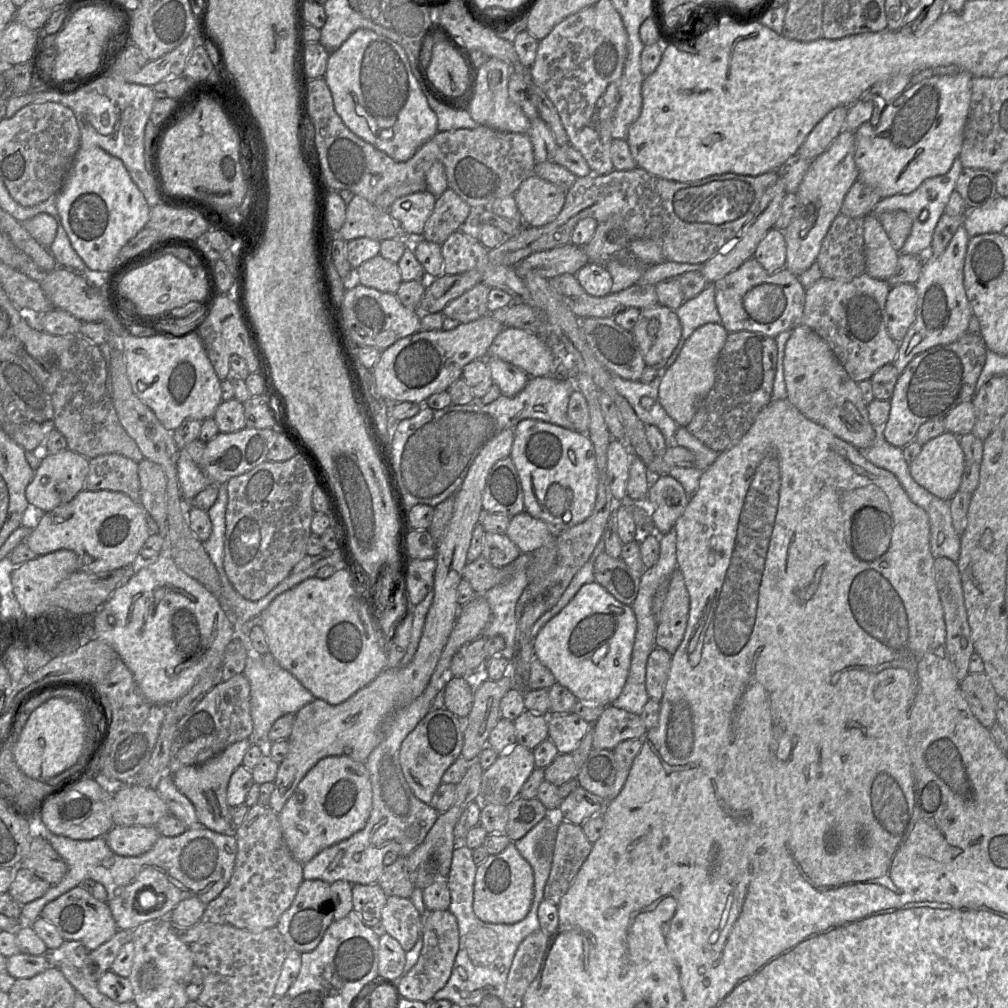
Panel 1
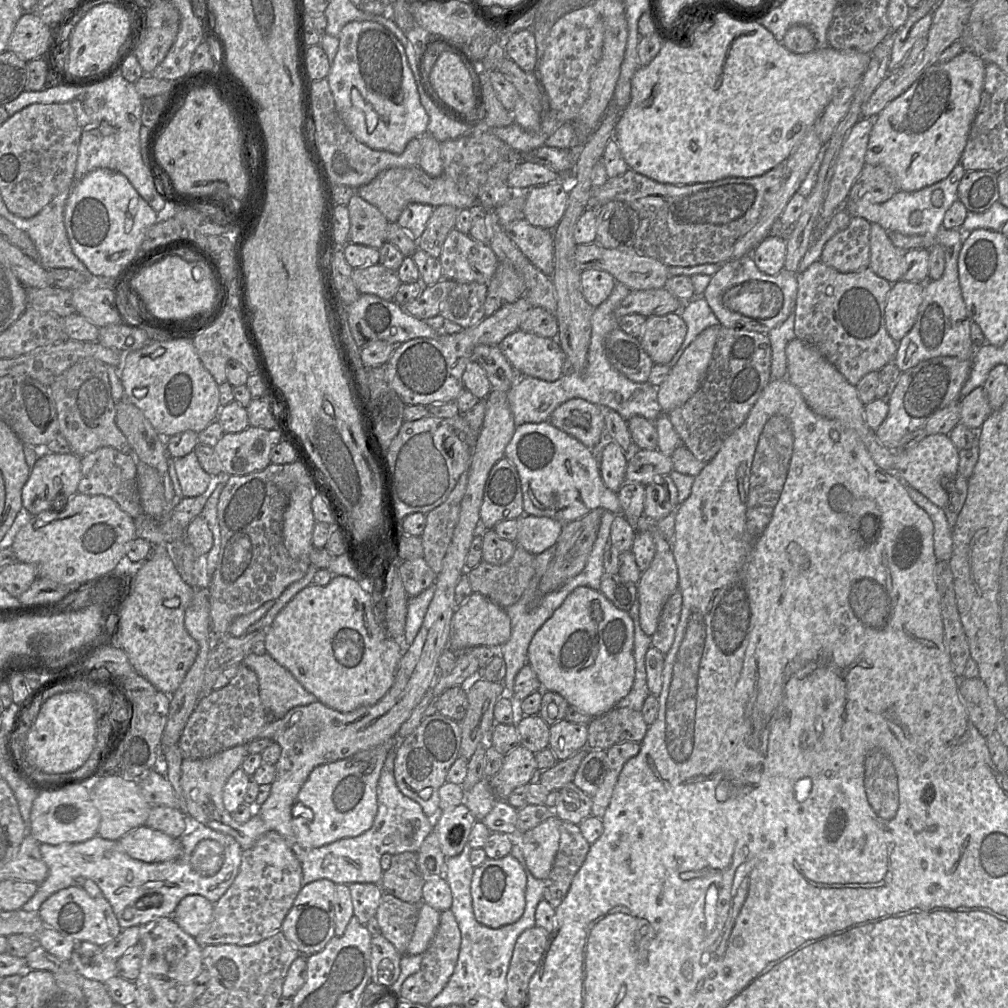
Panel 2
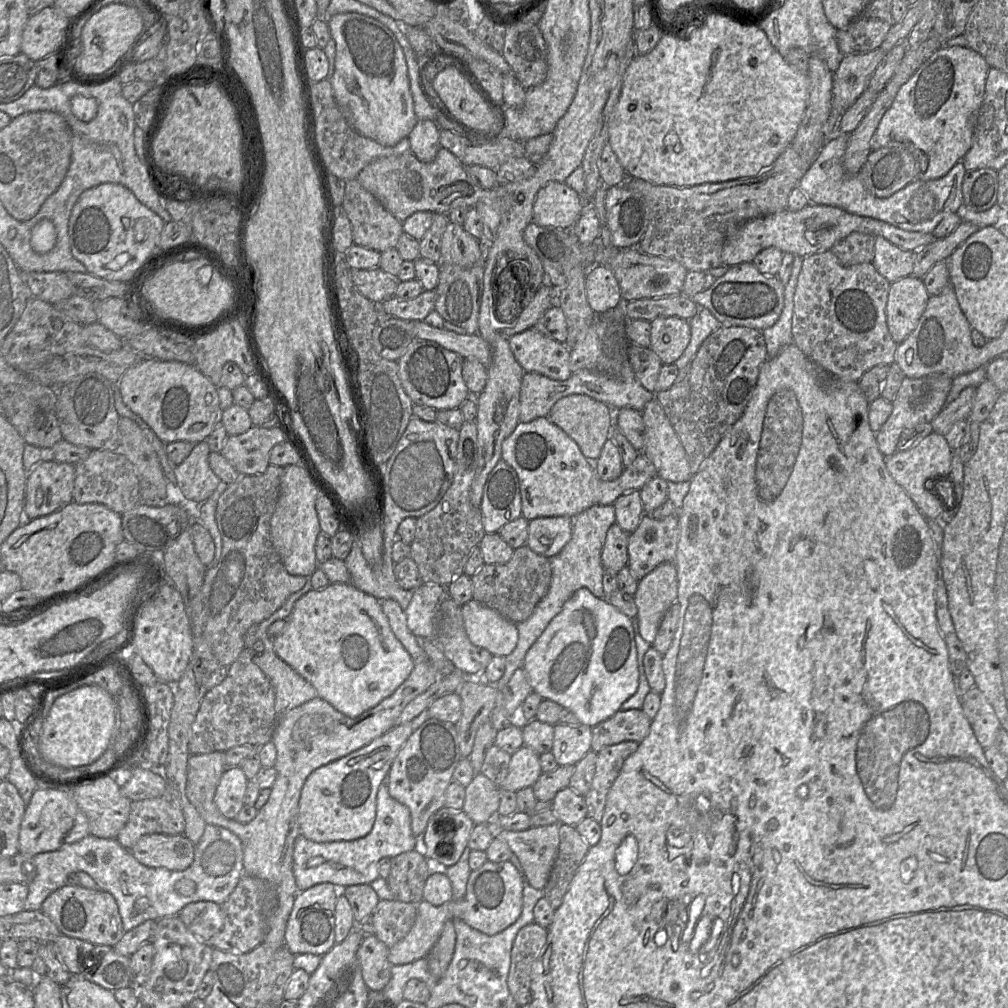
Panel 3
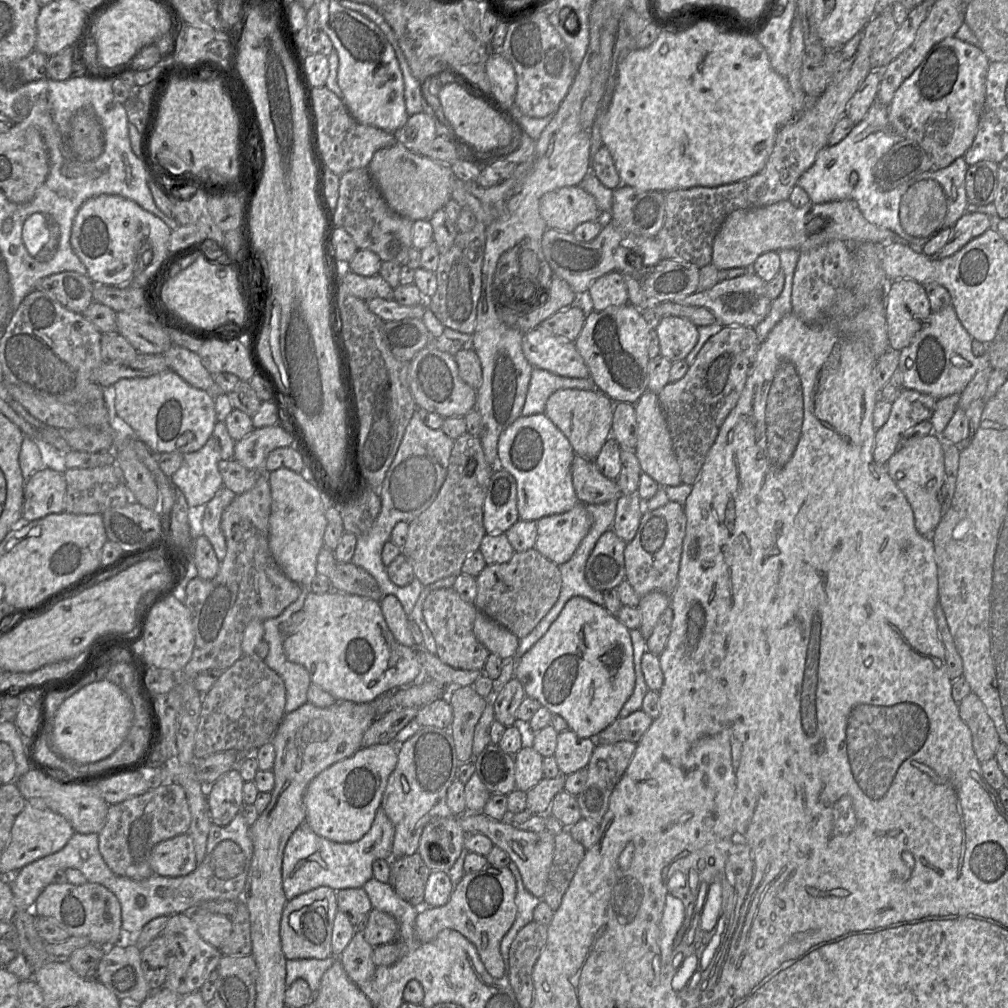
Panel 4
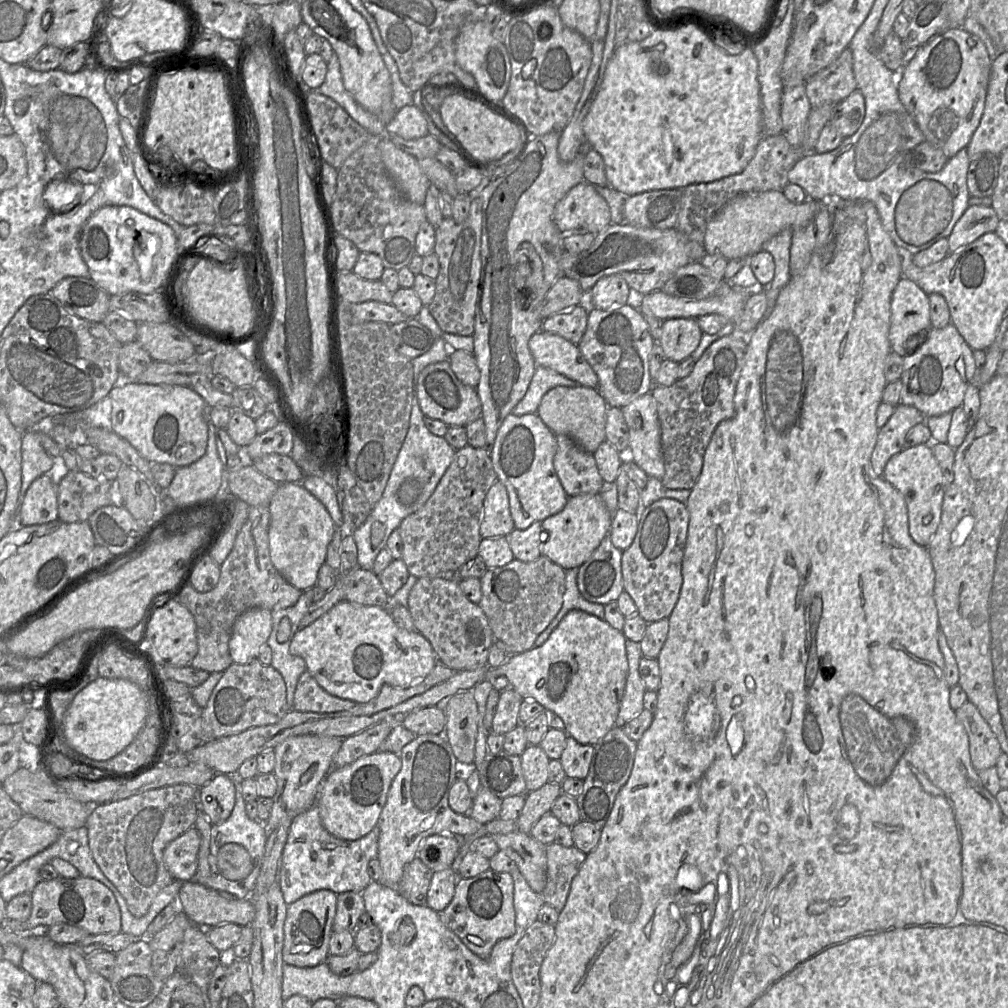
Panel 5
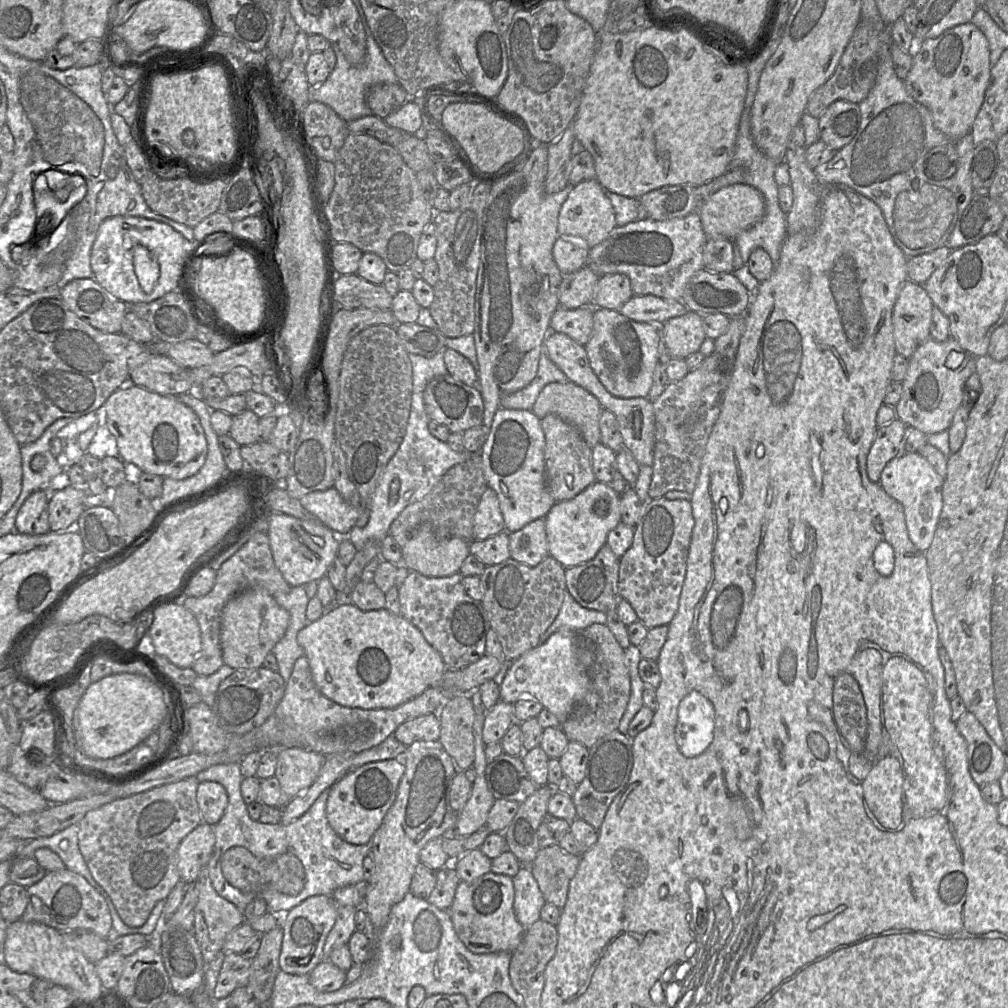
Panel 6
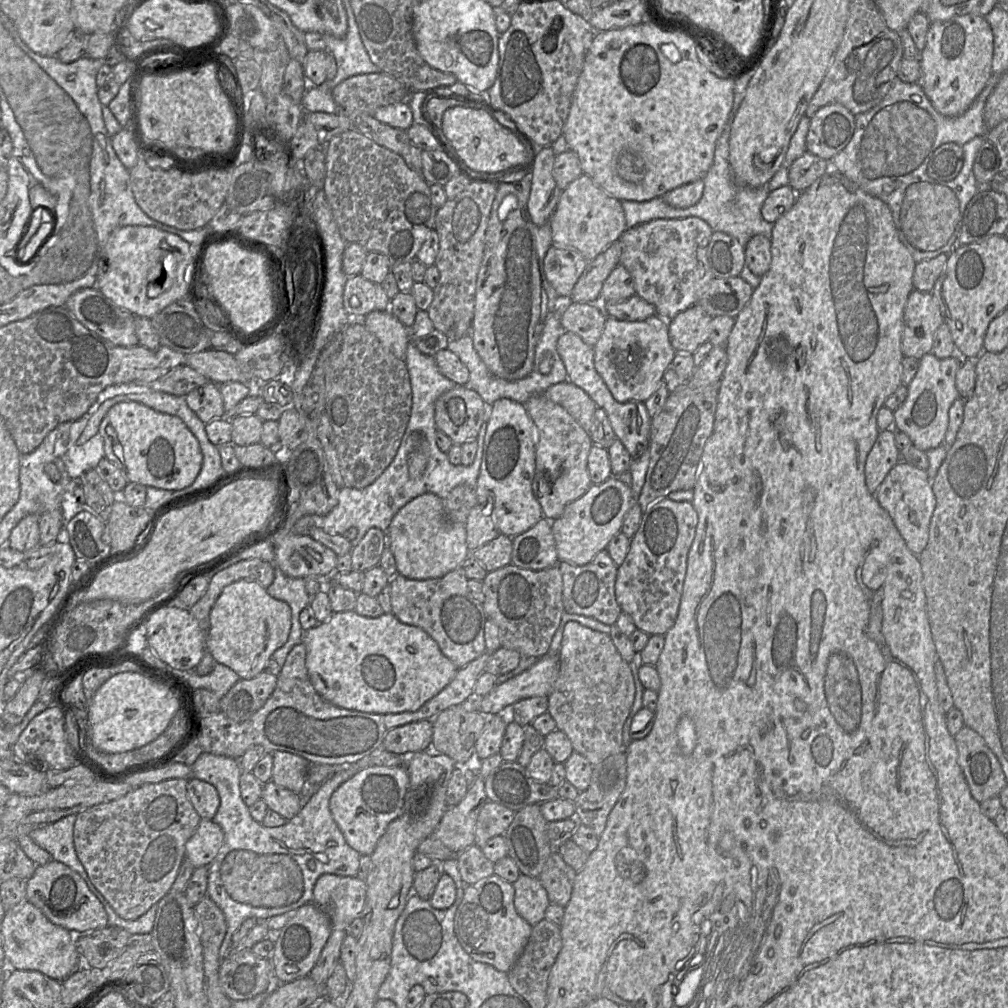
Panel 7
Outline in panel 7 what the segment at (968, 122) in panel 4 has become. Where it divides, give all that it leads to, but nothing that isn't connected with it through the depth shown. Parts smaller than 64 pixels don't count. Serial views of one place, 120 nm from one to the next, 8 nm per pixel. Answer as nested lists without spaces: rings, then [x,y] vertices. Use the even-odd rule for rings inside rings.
[[[966,14],[931,23],[917,83],[940,114],[957,117],[968,110],[993,74],[993,50],[993,32],[984,16]]]

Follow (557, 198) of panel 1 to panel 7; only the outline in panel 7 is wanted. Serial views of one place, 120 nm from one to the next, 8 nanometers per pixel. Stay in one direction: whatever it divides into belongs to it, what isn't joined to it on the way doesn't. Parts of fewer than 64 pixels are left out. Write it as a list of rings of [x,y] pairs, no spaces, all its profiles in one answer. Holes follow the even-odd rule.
[[[582,174],[562,192],[550,218],[554,246],[573,248],[590,262],[608,246],[619,240],[627,230],[625,213],[621,201],[610,196],[597,186],[591,177]]]

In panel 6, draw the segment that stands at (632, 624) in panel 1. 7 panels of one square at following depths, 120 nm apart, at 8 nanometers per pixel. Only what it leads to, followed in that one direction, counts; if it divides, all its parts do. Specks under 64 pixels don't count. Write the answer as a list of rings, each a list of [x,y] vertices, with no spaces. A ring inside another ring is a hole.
[[[556,632],[545,643],[525,652],[509,664],[500,689],[500,700],[514,704],[521,698],[532,698],[553,713],[563,723],[576,706],[589,692],[590,679],[575,655],[575,635],[578,632]]]

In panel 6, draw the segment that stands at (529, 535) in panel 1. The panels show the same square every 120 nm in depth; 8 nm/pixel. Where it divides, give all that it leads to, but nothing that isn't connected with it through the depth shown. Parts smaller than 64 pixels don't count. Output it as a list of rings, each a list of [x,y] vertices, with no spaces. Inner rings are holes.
[[[595,481],[574,498],[555,503],[544,518],[549,556],[564,568],[593,559],[606,544],[609,532],[621,522],[620,496],[609,484]]]

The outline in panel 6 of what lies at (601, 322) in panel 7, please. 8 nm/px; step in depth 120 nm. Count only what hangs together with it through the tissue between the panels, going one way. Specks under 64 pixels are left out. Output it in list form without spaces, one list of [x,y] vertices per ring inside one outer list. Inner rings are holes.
[[[592,306],[577,309],[558,308],[550,319],[550,330],[564,333],[585,346],[593,332],[593,313]]]

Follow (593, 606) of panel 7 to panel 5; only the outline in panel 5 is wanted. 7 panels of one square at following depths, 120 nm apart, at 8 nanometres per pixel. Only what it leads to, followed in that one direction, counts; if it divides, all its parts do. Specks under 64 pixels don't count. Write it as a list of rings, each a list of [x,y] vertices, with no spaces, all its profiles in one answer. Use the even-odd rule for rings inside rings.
[[[607,535],[578,568],[576,584],[584,599],[605,605],[617,601],[623,591],[622,552]]]

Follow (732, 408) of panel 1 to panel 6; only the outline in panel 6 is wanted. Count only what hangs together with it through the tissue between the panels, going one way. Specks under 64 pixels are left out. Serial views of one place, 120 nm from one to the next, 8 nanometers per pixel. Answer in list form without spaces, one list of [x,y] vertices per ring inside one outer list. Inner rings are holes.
[[[713,352],[681,380],[670,382],[664,392],[652,401],[655,445],[651,466],[653,474],[648,490],[650,499],[663,497],[673,490],[693,493],[706,444],[720,414],[734,364],[735,356]]]

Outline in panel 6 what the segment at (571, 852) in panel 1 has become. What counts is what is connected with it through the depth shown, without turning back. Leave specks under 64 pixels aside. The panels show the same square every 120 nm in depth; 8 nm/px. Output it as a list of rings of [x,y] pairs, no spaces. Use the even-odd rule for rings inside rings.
[[[558,844],[540,848],[535,860],[530,864],[530,869],[547,903],[551,903],[559,909],[564,907],[570,881],[574,877],[579,863],[580,856],[564,851]]]

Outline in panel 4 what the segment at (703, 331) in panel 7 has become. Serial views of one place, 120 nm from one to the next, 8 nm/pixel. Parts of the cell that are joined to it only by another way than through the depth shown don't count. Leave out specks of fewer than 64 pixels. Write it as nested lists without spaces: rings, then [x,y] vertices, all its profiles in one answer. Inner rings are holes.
[[[665,316],[654,322],[654,328],[659,338],[660,355],[672,363],[685,360],[699,338],[698,327],[678,316]]]

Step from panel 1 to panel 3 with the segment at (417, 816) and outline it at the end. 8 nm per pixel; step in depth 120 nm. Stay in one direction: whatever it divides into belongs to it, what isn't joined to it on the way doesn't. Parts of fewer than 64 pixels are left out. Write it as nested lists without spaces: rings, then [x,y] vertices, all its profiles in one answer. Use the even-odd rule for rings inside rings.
[[[383,783],[377,795],[376,817],[371,832],[352,841],[318,843],[299,835],[294,844],[293,874],[298,892],[320,883],[331,883],[338,889],[370,884],[380,900],[394,900],[386,879],[380,878],[379,861],[394,858],[402,853],[421,847],[420,839],[412,832],[410,810],[392,798],[388,786]]]

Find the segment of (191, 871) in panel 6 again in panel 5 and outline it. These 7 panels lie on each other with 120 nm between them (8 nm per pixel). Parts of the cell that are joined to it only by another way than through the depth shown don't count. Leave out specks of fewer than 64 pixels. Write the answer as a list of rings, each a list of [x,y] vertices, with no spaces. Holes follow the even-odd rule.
[[[194,826],[166,846],[163,861],[174,880],[189,882],[195,878],[199,847],[200,835]]]

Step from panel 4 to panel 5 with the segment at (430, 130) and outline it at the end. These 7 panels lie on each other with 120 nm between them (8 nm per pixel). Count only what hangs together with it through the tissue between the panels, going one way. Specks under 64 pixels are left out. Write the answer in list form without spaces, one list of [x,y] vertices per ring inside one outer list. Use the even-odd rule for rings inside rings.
[[[414,104],[399,109],[386,124],[386,130],[389,134],[396,134],[405,139],[416,139],[428,134],[427,121]]]

